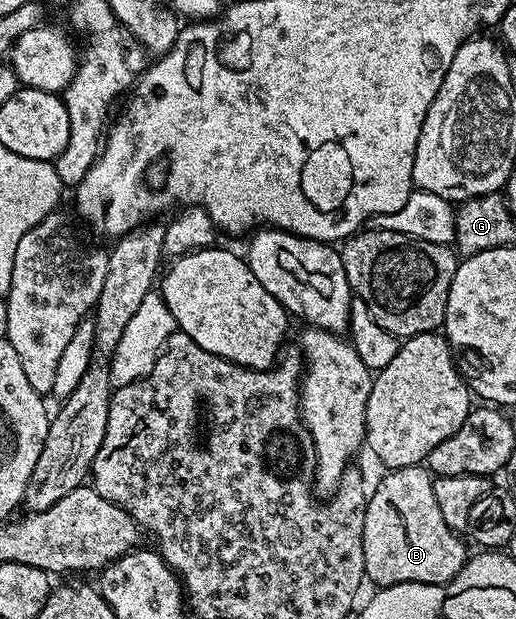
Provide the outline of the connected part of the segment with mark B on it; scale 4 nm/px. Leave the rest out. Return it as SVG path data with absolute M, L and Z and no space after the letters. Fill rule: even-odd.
M426 466L396 467L386 472L387 476L370 492L365 509L365 533L363 552L365 553L364 576L375 582L376 588L392 587L402 583L448 583L467 564L469 550L460 536L441 517L437 497L433 497L435 479Z

